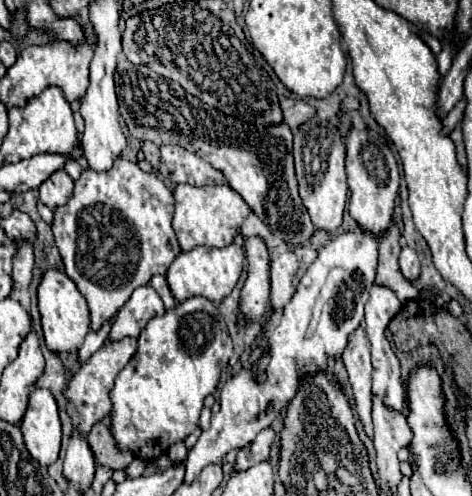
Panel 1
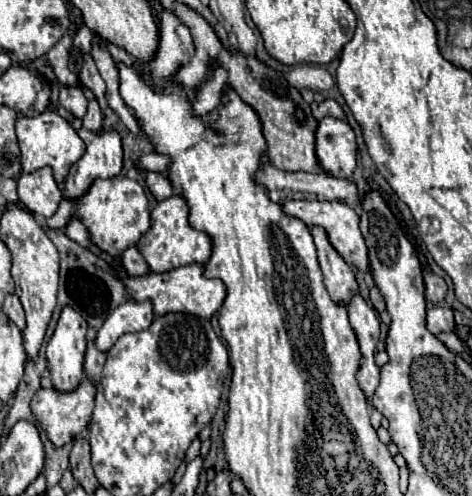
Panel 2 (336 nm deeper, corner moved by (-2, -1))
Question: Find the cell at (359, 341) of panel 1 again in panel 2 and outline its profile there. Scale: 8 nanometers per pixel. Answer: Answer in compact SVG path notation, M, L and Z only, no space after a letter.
M315 225L315 227L311 227L311 233L313 233L315 245L317 245L317 257L319 257L319 265L321 265L325 287L327 287L329 295L335 301L347 303L347 293L351 293L351 289L359 289L351 267L329 243L329 237L323 227Z

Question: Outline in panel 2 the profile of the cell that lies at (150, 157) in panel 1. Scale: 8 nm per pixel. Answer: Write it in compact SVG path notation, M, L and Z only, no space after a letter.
M147 173L145 181L147 181L147 187L149 187L149 191L153 193L153 197L157 201L167 199L167 197L173 195L173 187L171 187L171 183L167 181L167 177L163 173Z

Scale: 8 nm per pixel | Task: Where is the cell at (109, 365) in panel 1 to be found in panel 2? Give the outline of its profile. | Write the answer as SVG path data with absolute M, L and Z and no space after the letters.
M85 379L71 393L59 393L55 389L39 389L35 393L35 397L31 399L31 411L37 419L37 425L45 431L47 439L55 447L63 447L65 443L73 441L75 435L79 435L89 425L91 411L93 411L93 401L95 401L95 385Z

